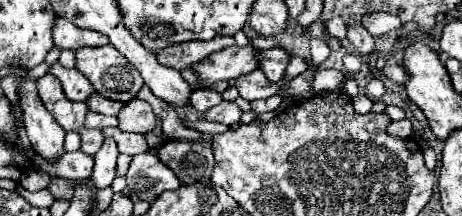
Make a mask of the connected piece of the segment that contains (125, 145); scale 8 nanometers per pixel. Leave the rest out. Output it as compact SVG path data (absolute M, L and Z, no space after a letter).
M106 128L104 136L112 136L118 142L118 150L120 154L128 154L128 156L136 156L140 152L150 152L150 146L146 144L146 136L142 134L128 134L128 132L120 132L120 128Z

